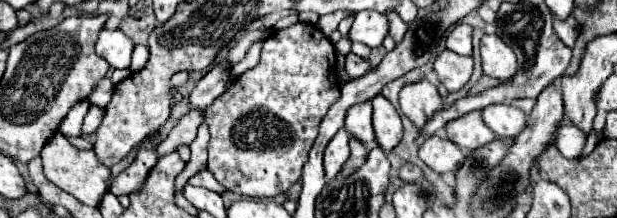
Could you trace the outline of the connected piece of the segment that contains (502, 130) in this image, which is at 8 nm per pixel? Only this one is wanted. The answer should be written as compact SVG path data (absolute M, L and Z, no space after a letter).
M488 105L480 113L482 121L496 133L497 138L504 139L507 143L512 142L526 125L524 111L514 105Z

